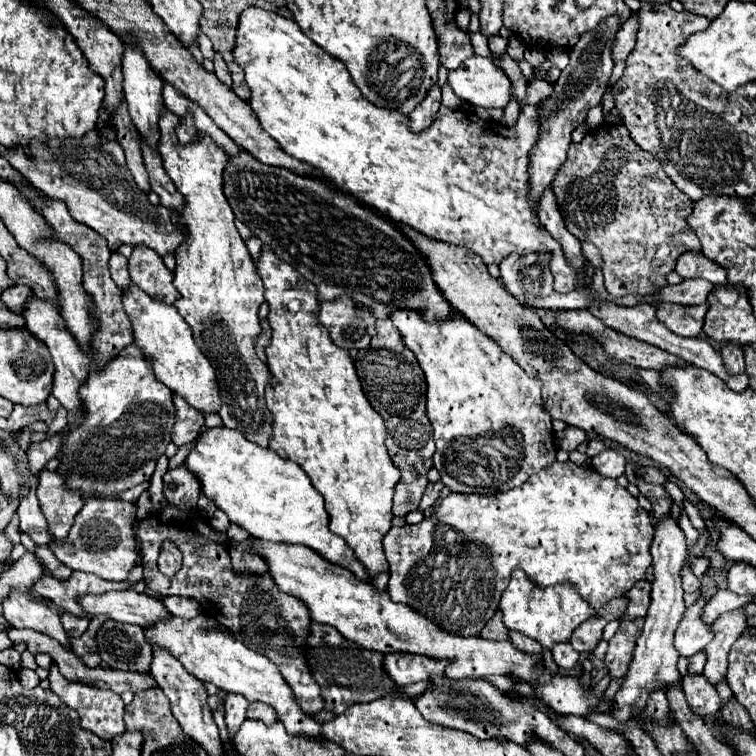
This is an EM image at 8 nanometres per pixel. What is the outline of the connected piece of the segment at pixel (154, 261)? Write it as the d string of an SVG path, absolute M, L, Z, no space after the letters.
M135 246L129 258L129 276L135 286L165 304L173 304L181 296L173 288L173 272L167 270L163 258L145 246Z

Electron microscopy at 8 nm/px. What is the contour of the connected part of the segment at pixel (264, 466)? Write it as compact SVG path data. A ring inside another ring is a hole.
M223 426L211 428L197 438L185 466L197 474L203 492L217 504L217 508L253 538L309 546L331 564L353 572L359 580L373 582L353 550L347 548L347 542L329 530L329 514L323 506L323 496L315 492L309 476L299 464L283 460L277 452L261 448L249 442L241 432Z

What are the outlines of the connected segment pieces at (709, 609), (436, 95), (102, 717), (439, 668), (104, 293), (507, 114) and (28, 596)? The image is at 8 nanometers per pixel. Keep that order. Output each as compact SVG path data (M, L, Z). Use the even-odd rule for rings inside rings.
M719 590L713 598L707 600L707 606L703 610L703 620L705 620L705 624L713 624L719 614L729 612L729 610L737 610L749 602L753 602L753 596L737 596L735 592Z
M433 84L433 88L429 88L429 96L425 96L425 100L421 100L421 104L417 104L417 108L409 114L409 128L413 132L429 128L439 106L441 106L441 88Z
M51 664L51 674L49 674L51 690L73 710L79 712L81 716L81 728L95 732L103 740L113 740L113 736L125 732L125 722L123 722L123 710L125 702L121 700L119 694L109 692L109 690L99 690L99 688L89 688L87 684L73 684L71 680L65 680L57 668L57 664Z
M385 654L383 656L385 672L389 672L389 678L397 686L403 684L413 684L419 680L427 680L433 674L445 674L445 666L449 660L433 660L427 656L417 656L417 654Z
M17 182L15 186L31 202L33 210L37 210L37 214L45 218L47 226L51 228L51 236L59 242L65 242L67 246L71 246L79 254L79 258L83 262L83 290L91 296L89 314L97 320L97 336L93 336L93 352L97 352L97 360L101 360L101 364L105 364L105 360L111 360L113 356L117 356L117 352L121 348L127 348L133 342L133 328L131 328L129 316L125 316L125 310L121 304L121 290L115 286L115 282L109 276L109 264L107 262L109 262L111 250L107 248L105 238L101 238L89 226L73 220L69 216L67 204L61 204L61 200L51 200L49 196L45 196L43 192L37 192L29 184Z
M511 90L511 100L504 109L504 114L500 120L500 123L505 126L512 127L516 124L519 114L520 114L519 106Z
M33 590L11 592L9 600L3 604L3 618L15 628L33 628L37 632L45 632L69 648L69 638L59 620L59 612L45 608L45 604L41 604L41 596L37 596Z

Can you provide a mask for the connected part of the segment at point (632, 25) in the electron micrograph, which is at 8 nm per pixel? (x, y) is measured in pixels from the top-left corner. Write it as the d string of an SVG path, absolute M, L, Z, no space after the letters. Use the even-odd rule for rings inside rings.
M633 14L629 20L623 22L621 30L617 32L617 40L615 40L615 46L613 46L613 62L615 62L615 68L613 68L613 74L609 78L609 88L613 84L617 84L617 80L623 76L623 70L625 70L625 60L627 56L631 54L633 46L635 46L635 34L637 34L637 16Z

